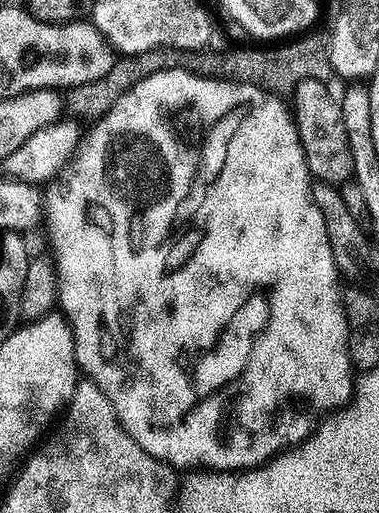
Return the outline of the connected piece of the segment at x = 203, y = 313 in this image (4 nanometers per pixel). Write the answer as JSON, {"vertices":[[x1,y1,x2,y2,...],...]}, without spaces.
{"vertices":[[165,70,165,71,164,71,164,72,156,72,156,73,155,73,155,74,153,74,153,75,152,75,152,76,148,76,148,77,147,77,147,78,145,78,145,79,144,79,144,80,140,80,140,81,139,81,139,82,137,82,137,84,136,84,136,85,135,85,135,86,133,86,133,87,132,87,132,88,128,88,128,92,124,92,124,96,120,96,120,97,119,97,119,98,117,98,117,99,116,99,116,101,115,101,115,102,113,102,113,104,111,104,111,105,110,105,110,107,108,107,108,109,107,109,107,110,105,110,105,111,104,111,104,112,103,112,103,113,102,113,102,117,101,117,101,118,99,118,99,119,97,119,97,121,95,121,95,122,94,122,94,123,93,123,93,125,91,125,91,126,94,126,94,127,92,127,92,128,91,128,91,130,90,130,90,131,88,131,88,132,87,132,87,134,86,134,86,131,85,131,85,133,83,133,83,134,82,134,82,135,81,135,81,138,80,138,80,141,79,141,79,143,78,143,78,145,77,145,77,147,76,147,76,149,75,149,75,151,74,151,74,153,73,153,73,154,71,154,71,155,70,155,70,161,69,161,69,162,67,162,67,163,66,163,66,165,65,165,65,166,63,166,63,168,62,168,62,170,61,170,61,171,59,171,59,173,58,173,58,174,57,174,57,175,55,175,55,177,54,177,54,178,52,178,52,179,50,179,50,181,49,181,49,183,48,183,48,185,47,185,47,186,46,186,46,187,45,187,45,190,44,190,44,227,45,227,45,226,46,226,46,234,47,234,47,236,48,236,48,237,50,237,50,246,51,246,51,248,52,248,52,249,54,249,54,254,53,254,53,253,52,253,52,261,53,261,53,263,54,263,54,273,55,273,55,274,57,274,57,276,58,276,58,306,59,306,59,307,60,307,60,313,61,313,61,315,62,315,62,317,63,317,63,318,65,318,65,320,66,320,66,322,67,322,67,324,69,324,69,326,70,326,70,331,71,331,71,332,72,332,72,336,73,336,73,337,74,337,74,355,75,355,75,356,76,356,76,360,77,360,77,361,78,361,78,368,79,368,79,371,81,371,81,373,82,373,82,374,83,374,83,375,85,375,85,377,86,377,86,378,87,378,87,379,89,379,89,381,92,381,92,382,94,382,94,383,95,383,95,384,96,384,96,388,100,388,100,392,104,392,104,396,108,396,108,401,110,401,110,402,111,402,111,403,112,403,112,408,113,408,113,409,114,409,114,411,115,411,115,412,116,412,116,416,117,416,117,417,118,417,118,419,119,419,119,420,120,420,120,424,121,424,121,425,122,425,122,427,123,427,123,428,124,428,124,432,128,432,128,436,132,436,132,440,136,440,136,444,140,444,140,448,144,448,144,452,148,452,148,456,156,456,156,460,160,460,160,461,161,461,161,462,167,462,167,463,168,463,168,465,170,465,170,466,172,466,172,467,175,467,175,468,181,468,181,466,190,466,190,467,186,467,186,468,211,468,211,469,217,469,217,470,233,470,233,471,235,471,235,470,239,470,239,469,253,469,253,468,254,468,254,467,256,467,256,466,260,466,260,465,262,465,262,463,264,463,264,462,268,462,268,461,270,461,270,459,271,459,271,458,273,458,273,457,274,457,274,455,275,455,275,454,280,454,280,453,282,453,282,451,283,451,283,450,289,450,289,449,290,449,290,447,292,447,292,446,296,446,296,445,298,445,298,443,299,443,299,442,302,442,302,441,303,441,303,439,305,439,305,438,306,438,306,437,307,437,307,435,309,435,309,434,310,434,310,431,311,431,311,430,313,430,313,429,314,429,314,427,315,427,315,425,316,425,316,417,315,417,315,418,314,418,314,414,318,414,318,415,317,415,317,416,322,416,322,415,325,415,325,414,326,414,326,413,327,413,327,412,328,412,328,411,331,411,331,410,334,410,334,409,337,409,337,408,340,408,340,407,342,407,342,406,344,406,344,405,345,405,345,404,346,404,346,403,347,403,347,402,349,402,349,400,350,400,350,396,351,396,351,394,353,394,353,392,354,392,354,384,355,384,355,381,356,381,356,374,355,374,355,371,354,371,354,370,353,370,353,369,352,369,352,367,351,367,351,365,350,365,350,353,348,353,348,340,349,340,349,339,350,339,350,325,348,325,348,324,347,324,347,322,346,322,346,313,345,313,345,312,344,312,344,308,343,308,343,307,342,307,342,290,341,290,341,289,340,289,340,285,339,285,339,286,338,286,338,282,339,282,339,283,340,283,340,275,339,275,339,272,338,272,338,269,337,269,337,268,336,268,336,264,335,264,335,263,334,263,334,261,333,261,333,260,332,260,332,244,328,244,328,228,324,228,324,216,320,216,320,208,316,208,316,204,315,204,315,203,314,203,314,201,313,201,313,200,312,200,312,192,311,192,311,191,310,191,310,187,311,187,311,185,312,185,312,179,311,179,311,176,310,176,310,169,309,169,309,168,308,168,308,164,307,164,307,163,306,163,306,157,305,157,305,156,304,156,304,148,303,148,303,147,302,147,302,145,301,145,301,144,300,144,300,136,299,136,299,135,298,135,298,129,297,129,297,128,296,128,296,124,295,124,295,123,294,123,294,115,293,115,293,113,292,113,292,110,291,110,291,107,290,107,290,106,289,106,289,105,287,105,287,103,286,103,286,106,285,106,285,104,284,104,284,103,282,103,282,102,285,102,285,101,283,101,283,99,282,99,282,98,281,98,281,97,279,97,279,95,276,95,276,94,269,94,269,92,267,92,267,91,266,91,266,90,261,90,261,88,260,88,260,87,259,87,259,86,249,86,249,85,248,85,248,84,244,84,244,83,243,83,243,82,223,82,223,81,222,81,222,79,221,79,221,78,202,78,202,77,200,77,200,76,199,76,199,75,198,75,198,74,193,74,193,73,192,73,192,72,188,72,188,71,187,71,187,70]]}

